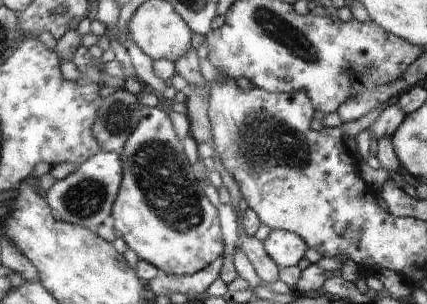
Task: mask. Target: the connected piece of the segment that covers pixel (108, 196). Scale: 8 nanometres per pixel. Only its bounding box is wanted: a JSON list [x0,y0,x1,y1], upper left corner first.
[46,150,124,233]

